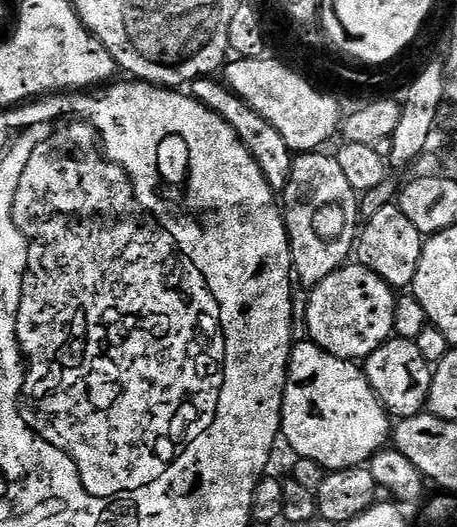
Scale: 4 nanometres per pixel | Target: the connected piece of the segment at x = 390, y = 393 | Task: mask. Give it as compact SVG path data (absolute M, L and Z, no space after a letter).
M391 339L382 344L364 362L364 372L378 400L393 418L402 420L415 417L425 410L429 402L431 383L434 378L431 362L420 355L417 341Z

